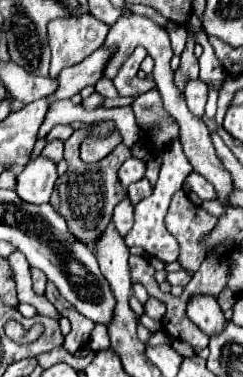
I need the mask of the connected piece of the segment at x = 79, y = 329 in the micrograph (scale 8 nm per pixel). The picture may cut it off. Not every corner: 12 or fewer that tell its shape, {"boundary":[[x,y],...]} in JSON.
{"boundary":[[47,283],[47,301],[71,321],[63,347],[69,353],[83,349],[95,323],[87,321],[63,301],[53,283]]}

